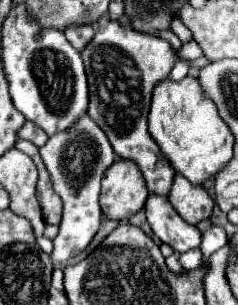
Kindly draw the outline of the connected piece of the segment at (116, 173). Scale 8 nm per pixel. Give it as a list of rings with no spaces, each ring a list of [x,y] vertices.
[[[115,160],[101,180],[101,210],[111,220],[123,220],[139,212],[149,196],[141,170],[131,160]]]

